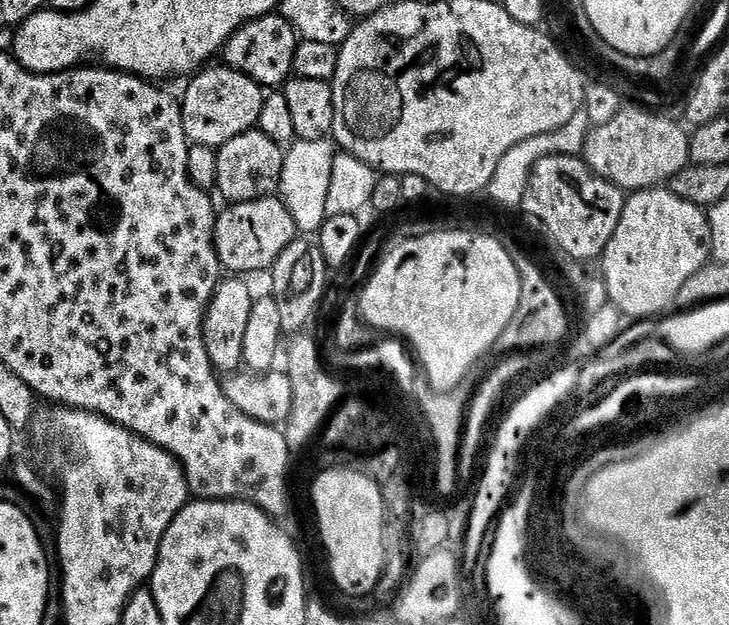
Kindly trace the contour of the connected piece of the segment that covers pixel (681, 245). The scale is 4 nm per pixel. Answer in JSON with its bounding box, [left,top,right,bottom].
[602,186,709,318]

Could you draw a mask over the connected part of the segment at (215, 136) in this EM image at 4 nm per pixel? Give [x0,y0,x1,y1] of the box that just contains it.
[180,66,266,150]

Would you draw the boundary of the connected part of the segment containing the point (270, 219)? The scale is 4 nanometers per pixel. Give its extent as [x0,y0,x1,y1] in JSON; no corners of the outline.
[215,196,297,276]

